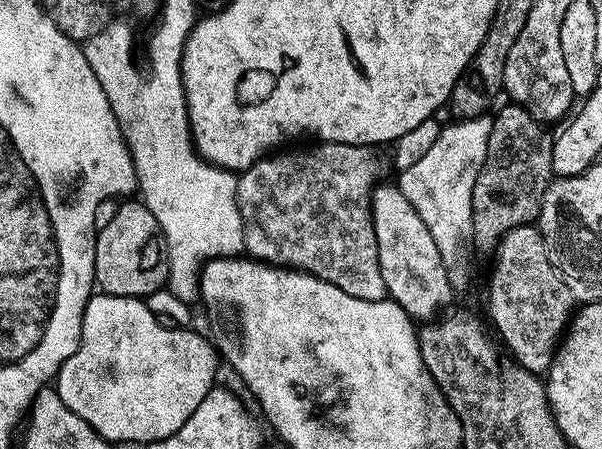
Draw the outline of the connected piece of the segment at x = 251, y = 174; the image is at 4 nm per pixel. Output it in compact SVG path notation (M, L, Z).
M318 141L306 146L309 146L306 150L289 148L284 152L270 153L254 166L240 171L237 203L245 229L244 253L271 266L304 270L312 277L322 278L343 288L347 296L359 296L359 300L364 302L386 297L371 216L373 187L382 181L378 151L372 146L352 146L342 142Z

